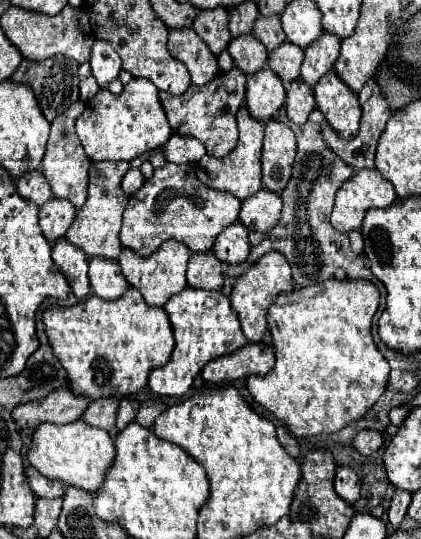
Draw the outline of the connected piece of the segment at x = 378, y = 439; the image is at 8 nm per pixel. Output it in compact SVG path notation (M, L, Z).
M367 431L367 433L357 433L355 435L355 449L361 453L361 455L375 455L377 450L383 447L385 443L385 437L383 433L379 431Z

